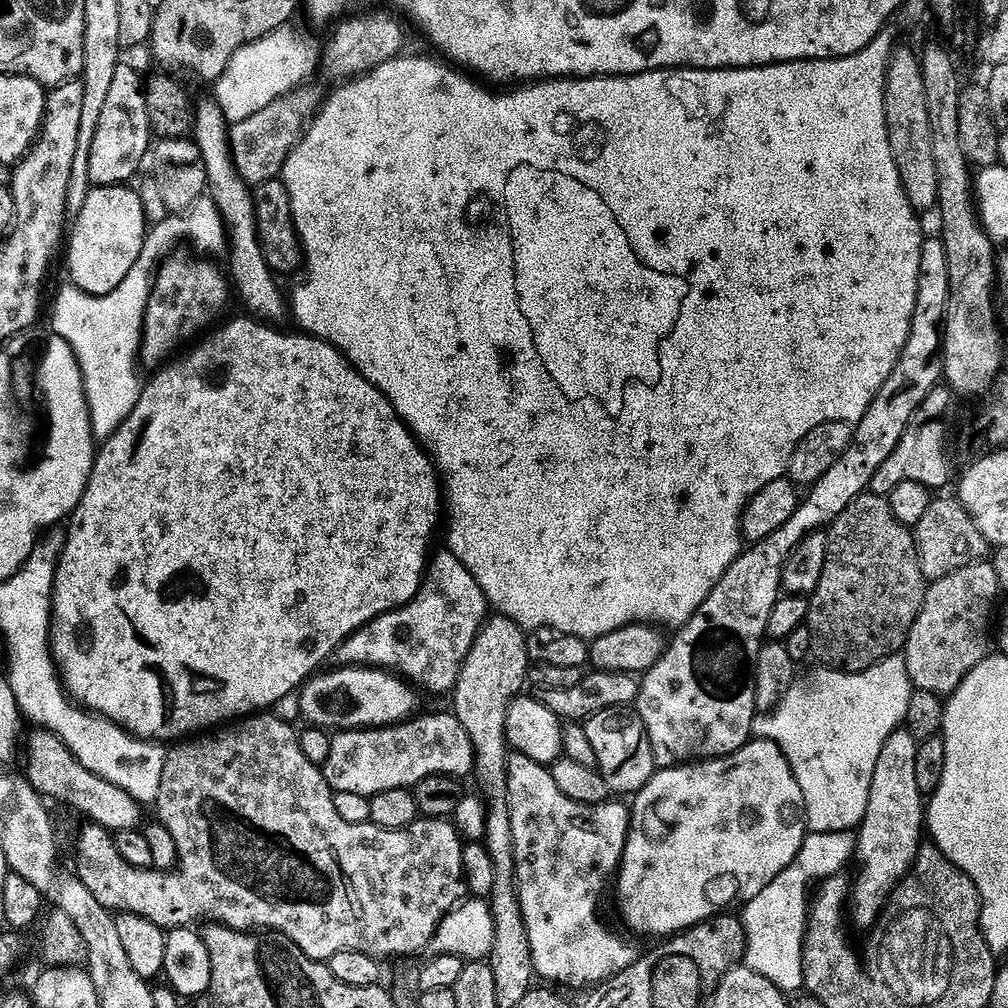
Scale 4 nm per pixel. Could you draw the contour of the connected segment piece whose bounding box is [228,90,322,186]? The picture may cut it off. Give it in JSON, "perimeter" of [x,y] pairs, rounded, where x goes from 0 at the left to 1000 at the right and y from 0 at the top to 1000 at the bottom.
{"perimeter":[[[295,89],[264,105],[264,109],[256,109],[256,113],[229,124],[226,142],[230,144],[230,157],[234,160],[234,168],[238,170],[238,175],[247,185],[262,183],[273,175],[275,178],[281,172],[286,154],[298,142],[304,124],[319,103],[319,95],[315,92],[302,90]]]}

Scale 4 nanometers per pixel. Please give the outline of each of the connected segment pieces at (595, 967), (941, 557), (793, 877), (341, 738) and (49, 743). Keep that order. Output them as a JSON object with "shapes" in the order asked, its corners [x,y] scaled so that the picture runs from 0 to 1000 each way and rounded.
{"shapes":[[[[512,768],[504,771],[504,803],[506,804],[506,815],[508,816],[508,826],[510,827],[510,847],[512,848],[512,885],[516,888],[516,902],[518,903],[518,911],[522,919],[522,927],[526,935],[526,946],[528,947],[528,962],[533,969],[536,968],[537,973],[543,974],[548,978],[557,978],[561,976],[563,980],[581,980],[586,981],[588,978],[598,977],[600,974],[606,973],[608,969],[612,969],[616,964],[622,962],[623,959],[629,958],[632,952],[637,948],[636,942],[630,940],[623,933],[618,933],[613,926],[607,921],[602,921],[595,914],[595,909],[591,904],[595,901],[595,896],[599,893],[599,888],[604,888],[605,878],[608,876],[609,870],[615,864],[615,856],[619,850],[621,843],[621,835],[623,834],[623,824],[627,820],[627,811],[625,802],[622,797],[610,798],[604,796],[602,798],[574,798],[565,792],[562,792],[562,788],[558,788],[558,784],[554,784],[547,768],[540,770],[512,770]]],[[[926,495],[922,506],[907,523],[909,547],[913,549],[913,561],[917,574],[928,577],[938,573],[943,567],[954,565],[963,560],[973,559],[982,548],[980,535],[965,518],[964,512],[952,501],[951,495]]],[[[847,823],[801,827],[789,854],[737,900],[736,912],[741,926],[739,957],[779,986],[793,985],[798,980],[797,945],[805,885],[810,878],[839,863],[841,855],[848,852],[851,830],[852,826]]],[[[447,705],[420,710],[387,722],[334,725],[328,731],[326,751],[319,759],[321,771],[330,787],[359,788],[368,792],[396,782],[412,783],[428,770],[467,771],[472,749],[466,728],[462,728],[458,716],[454,716]]],[[[35,723],[29,729],[26,736],[26,754],[28,750],[28,762],[25,771],[33,783],[45,793],[58,794],[69,800],[73,800],[79,807],[87,810],[87,813],[94,818],[100,819],[112,826],[134,824],[140,817],[142,801],[135,794],[129,792],[124,785],[118,784],[111,777],[97,772],[91,765],[77,757],[68,742],[57,732],[53,726],[44,723]]]]}

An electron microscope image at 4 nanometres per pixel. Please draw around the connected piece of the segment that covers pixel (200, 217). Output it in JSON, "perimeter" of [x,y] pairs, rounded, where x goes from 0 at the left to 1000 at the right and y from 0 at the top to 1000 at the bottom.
{"perimeter":[[[203,196],[186,211],[187,218],[167,218],[150,227],[143,247],[133,260],[133,268],[125,272],[121,284],[107,294],[86,294],[74,282],[64,281],[60,295],[56,298],[56,308],[52,312],[55,332],[62,334],[73,347],[79,360],[83,376],[83,390],[87,396],[87,406],[91,416],[91,431],[102,438],[117,428],[127,418],[127,413],[135,406],[141,388],[141,377],[135,370],[139,355],[139,336],[143,334],[143,313],[147,311],[147,298],[151,295],[151,283],[157,263],[172,249],[171,246],[184,234],[198,252],[214,256],[218,249],[226,246],[226,231],[222,217],[209,196]]]}

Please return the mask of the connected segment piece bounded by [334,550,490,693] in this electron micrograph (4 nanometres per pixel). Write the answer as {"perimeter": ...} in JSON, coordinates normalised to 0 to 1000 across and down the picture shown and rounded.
{"perimeter":[[[439,546],[428,553],[423,564],[421,579],[412,595],[390,607],[381,607],[363,621],[359,621],[333,644],[332,658],[337,661],[379,663],[402,675],[414,684],[425,687],[447,688],[452,682],[458,661],[474,633],[481,615],[486,611],[486,600],[478,581],[458,562],[458,558],[446,546]]]}

